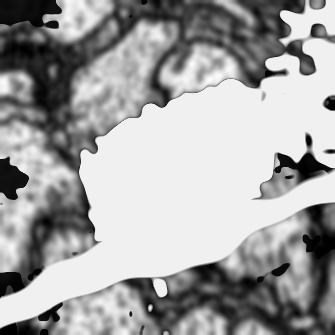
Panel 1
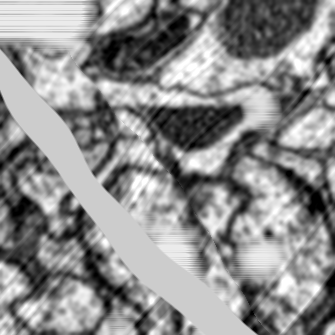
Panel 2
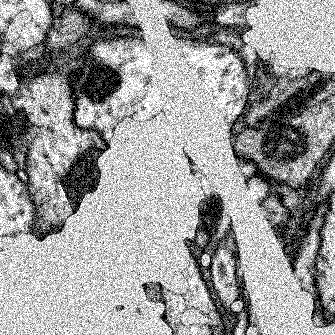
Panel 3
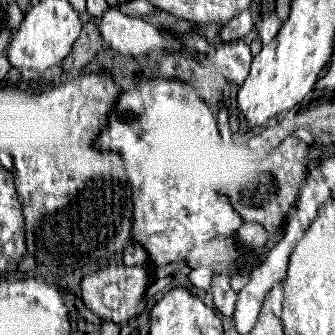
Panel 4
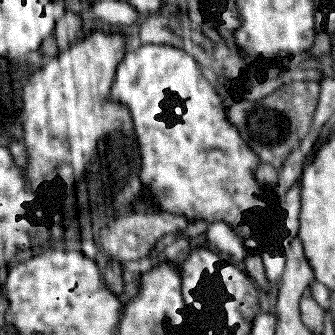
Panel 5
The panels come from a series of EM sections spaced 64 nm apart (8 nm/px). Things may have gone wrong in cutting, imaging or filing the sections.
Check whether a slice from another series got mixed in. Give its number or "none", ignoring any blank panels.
2

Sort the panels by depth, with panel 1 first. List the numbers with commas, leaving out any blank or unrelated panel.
1, 5, 4, 3

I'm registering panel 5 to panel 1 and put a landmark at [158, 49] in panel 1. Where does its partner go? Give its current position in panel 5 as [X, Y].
[115, 55]

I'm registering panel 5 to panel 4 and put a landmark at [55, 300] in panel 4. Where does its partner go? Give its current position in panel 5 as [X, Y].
[77, 262]

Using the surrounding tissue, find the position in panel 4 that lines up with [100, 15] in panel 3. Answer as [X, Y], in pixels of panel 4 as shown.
[116, 31]

